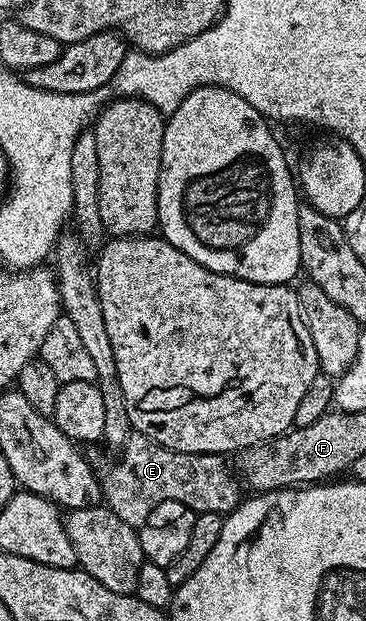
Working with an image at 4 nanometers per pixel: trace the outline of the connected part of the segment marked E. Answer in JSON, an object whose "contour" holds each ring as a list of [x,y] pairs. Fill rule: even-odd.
{"contour":[[[134,432],[130,439],[120,451],[122,462],[118,462],[105,475],[101,475],[102,497],[105,505],[109,506],[124,524],[132,527],[140,527],[144,520],[148,520],[148,512],[156,508],[156,504],[164,504],[164,500],[176,500],[182,502],[188,508],[195,512],[207,510],[216,512],[223,516],[235,510],[244,500],[243,483],[240,481],[237,473],[232,469],[231,463],[221,454],[189,454],[188,452],[176,452],[163,446],[157,446],[148,436]]]}

